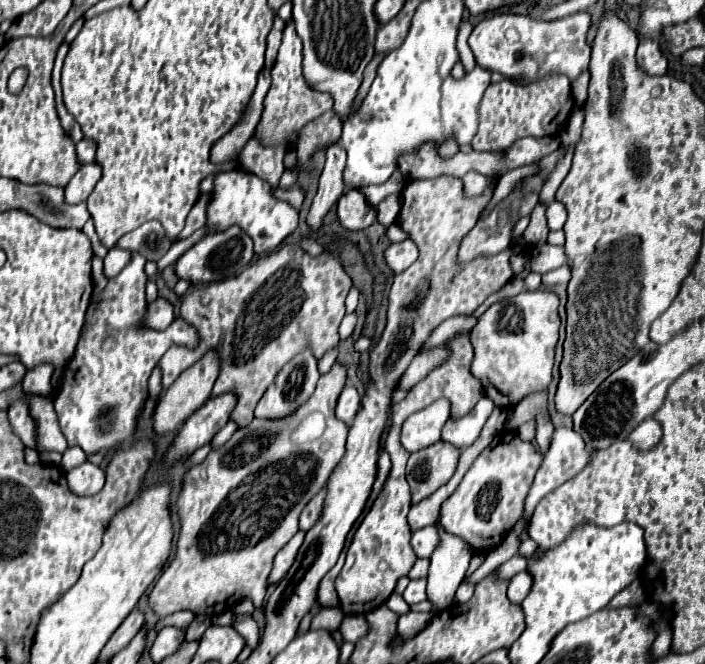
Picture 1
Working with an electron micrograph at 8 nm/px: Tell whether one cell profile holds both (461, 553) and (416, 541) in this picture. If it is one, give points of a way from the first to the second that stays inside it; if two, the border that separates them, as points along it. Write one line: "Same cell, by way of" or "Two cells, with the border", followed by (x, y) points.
Two cells, with the border (430, 559), (433, 550), (436, 550), (437, 544), (440, 542), (439, 533), (435, 525)

